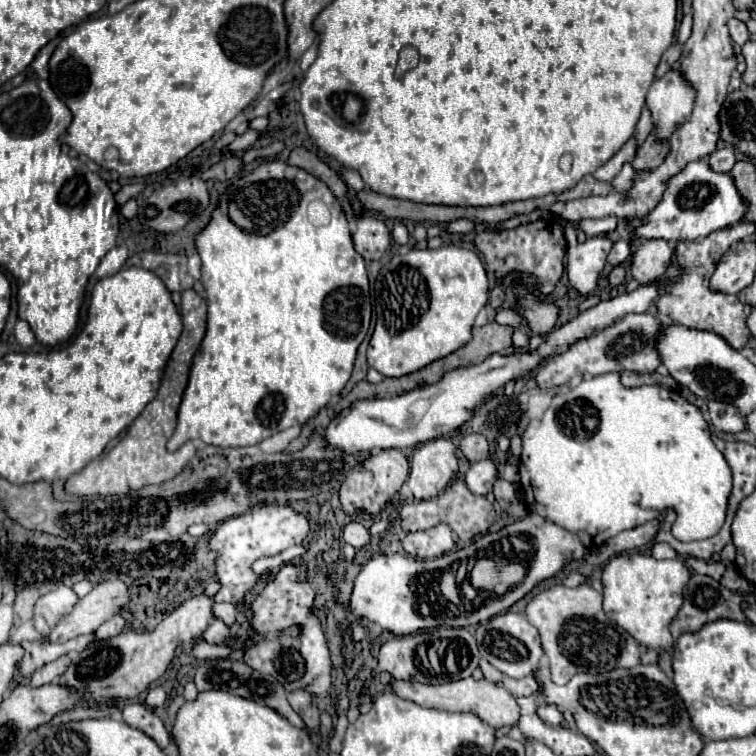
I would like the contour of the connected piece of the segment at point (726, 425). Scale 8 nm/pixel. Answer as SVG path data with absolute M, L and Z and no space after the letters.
M709 400L709 418L711 418L711 424L721 432L745 430L745 418L741 420L741 412L733 404Z

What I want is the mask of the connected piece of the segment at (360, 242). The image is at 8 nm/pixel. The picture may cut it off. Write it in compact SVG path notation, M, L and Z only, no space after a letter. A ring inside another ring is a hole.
M363 216L357 222L357 232L353 234L355 250L365 260L379 260L391 242L387 226L375 216Z

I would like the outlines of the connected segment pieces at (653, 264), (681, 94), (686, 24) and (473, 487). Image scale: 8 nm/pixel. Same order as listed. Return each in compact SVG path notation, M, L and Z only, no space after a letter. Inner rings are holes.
M645 240L631 256L631 274L639 284L649 284L661 278L671 262L673 248L667 240Z
M667 72L655 80L647 94L647 106L659 138L669 138L677 124L685 122L693 110L693 88L681 72Z
M687 14L687 16L683 18L683 22L681 22L681 26L679 26L679 30L677 30L677 42L679 42L679 44L685 44L689 36L691 36L691 14Z
M481 460L471 464L471 468L465 474L465 484L473 494L487 494L493 488L493 482L497 478L497 468L491 460Z

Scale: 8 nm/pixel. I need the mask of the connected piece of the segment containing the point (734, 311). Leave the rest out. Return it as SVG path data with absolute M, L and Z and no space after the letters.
M739 222L727 230L717 230L709 234L703 240L697 242L679 242L675 246L675 254L679 264L685 268L683 276L669 286L659 298L657 298L657 312L661 318L671 320L675 324L683 324L687 328L697 330L713 330L723 340L727 340L735 350L741 350L749 340L749 328L745 324L745 310L743 304L735 296L727 296L721 292L711 292L707 282L715 270L715 264L721 260L721 256L739 240L753 238L755 226L751 222Z

